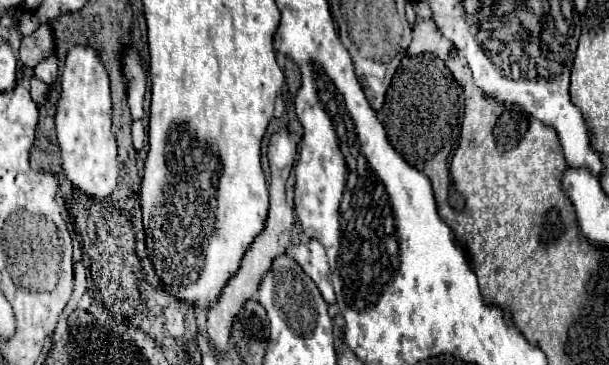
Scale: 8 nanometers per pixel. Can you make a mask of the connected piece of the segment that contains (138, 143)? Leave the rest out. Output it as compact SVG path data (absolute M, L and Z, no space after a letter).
M135 120L131 132L133 132L133 146L137 150L141 150L145 146L145 128L143 128L143 124L139 120Z

